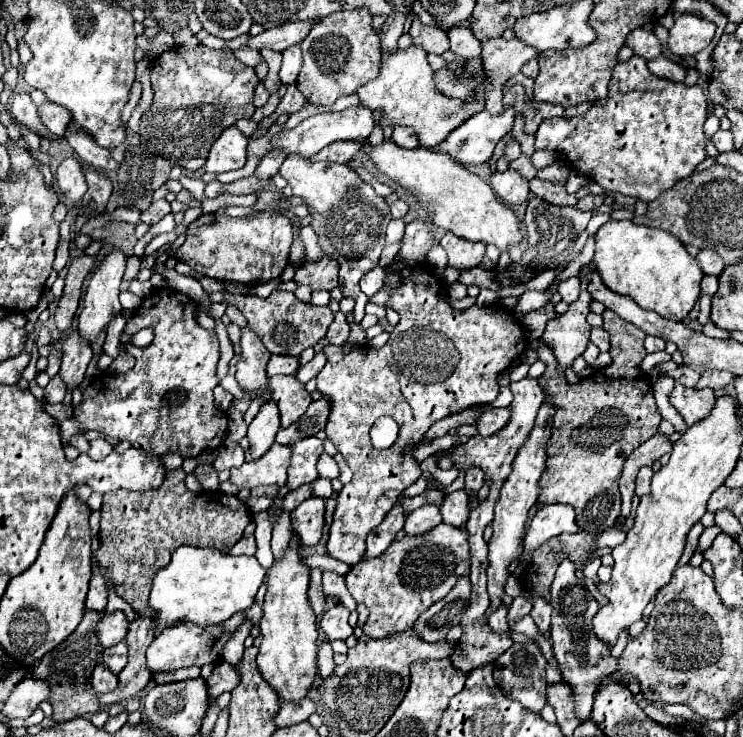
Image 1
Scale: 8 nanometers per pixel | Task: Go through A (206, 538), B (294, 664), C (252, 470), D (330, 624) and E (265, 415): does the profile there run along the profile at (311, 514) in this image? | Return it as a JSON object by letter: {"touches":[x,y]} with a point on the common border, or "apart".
{"A":"apart","B":{"touches":[298,538]},"C":"apart","D":"apart","E":"apart"}

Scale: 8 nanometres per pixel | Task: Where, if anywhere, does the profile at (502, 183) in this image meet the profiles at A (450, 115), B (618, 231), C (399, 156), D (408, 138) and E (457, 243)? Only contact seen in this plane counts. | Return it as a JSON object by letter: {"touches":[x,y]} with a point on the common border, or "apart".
{"A":"apart","B":"apart","C":{"touches":[499,197]},"D":"apart","E":"apart"}

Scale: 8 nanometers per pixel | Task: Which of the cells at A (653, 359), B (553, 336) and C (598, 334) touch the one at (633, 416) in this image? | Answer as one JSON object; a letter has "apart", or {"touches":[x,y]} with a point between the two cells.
{"A":{"touches":[639,366]},"B":{"touches":[553,355]},"C":{"touches":[609,338]}}

